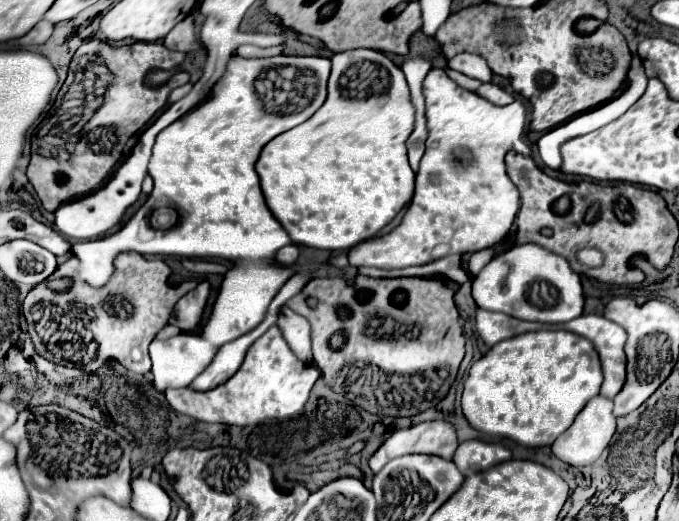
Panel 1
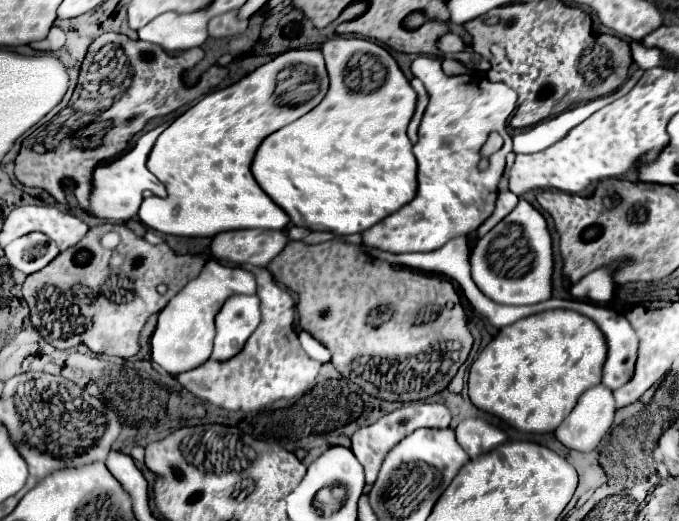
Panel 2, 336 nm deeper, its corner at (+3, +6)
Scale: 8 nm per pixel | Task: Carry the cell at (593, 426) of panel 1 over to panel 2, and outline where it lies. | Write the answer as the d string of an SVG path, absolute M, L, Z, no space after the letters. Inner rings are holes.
M604 384L586 390L568 418L556 428L556 438L572 450L590 452L606 436L614 422L614 396Z

